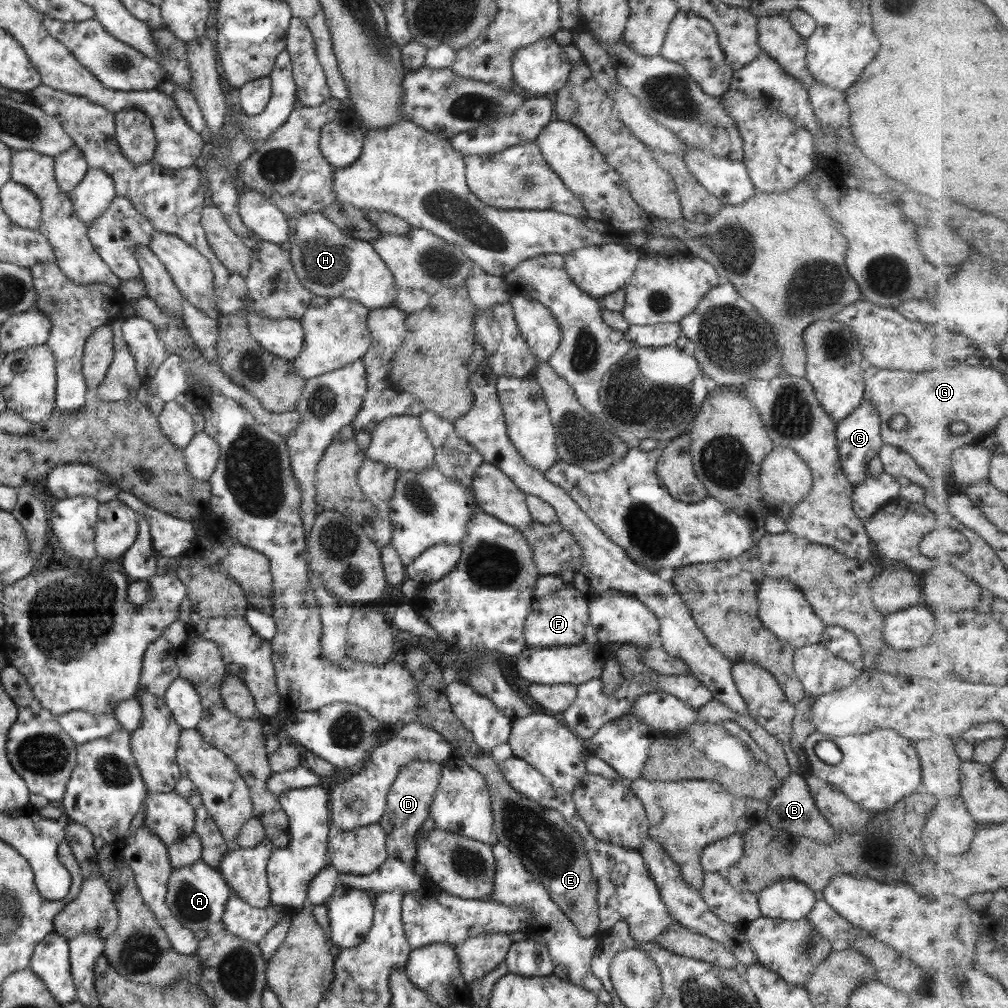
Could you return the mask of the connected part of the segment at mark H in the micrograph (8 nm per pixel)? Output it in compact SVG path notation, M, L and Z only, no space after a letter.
M320 211L299 212L290 225L294 228L294 235L289 237L291 260L294 272L300 284L309 290L313 297L346 298L360 302L370 311L386 307L393 307L397 290L392 272L388 270L381 256L373 249L370 242L350 236L347 232L340 230L327 216Z

